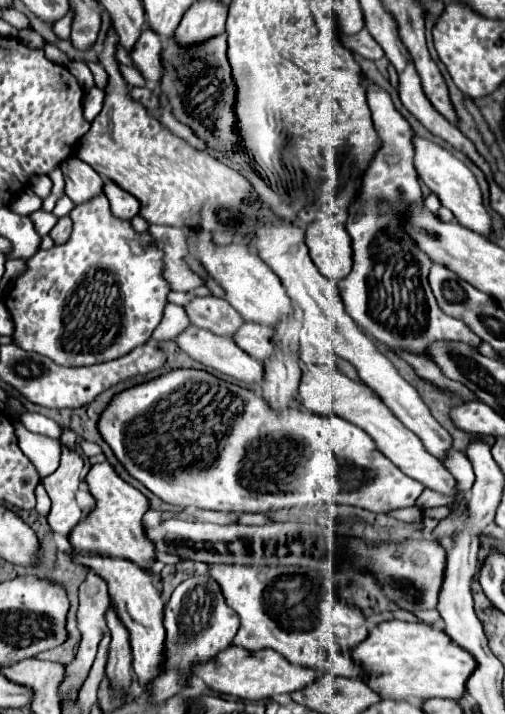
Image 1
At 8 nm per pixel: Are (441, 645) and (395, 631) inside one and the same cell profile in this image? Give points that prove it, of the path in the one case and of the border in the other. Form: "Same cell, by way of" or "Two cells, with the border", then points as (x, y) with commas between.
Same cell, by way of (439, 649)

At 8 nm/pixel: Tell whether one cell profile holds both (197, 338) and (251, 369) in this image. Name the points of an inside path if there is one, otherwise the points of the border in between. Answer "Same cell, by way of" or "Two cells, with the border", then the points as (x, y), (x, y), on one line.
Same cell, by way of (223, 364)

